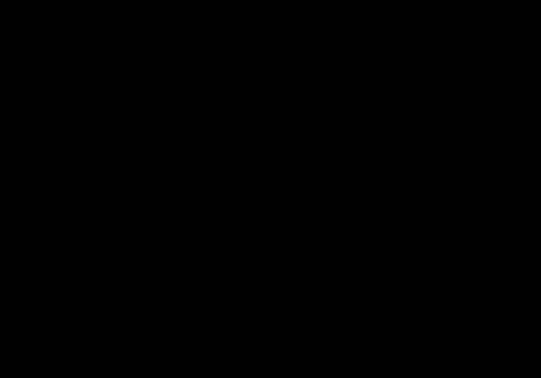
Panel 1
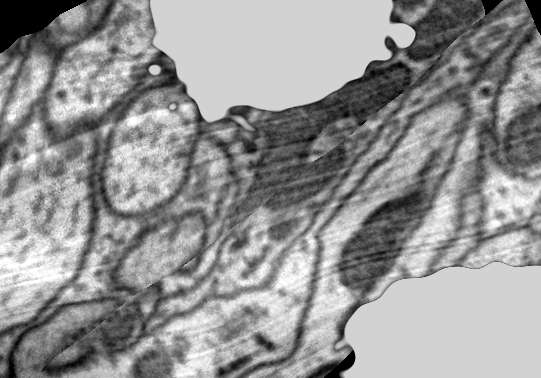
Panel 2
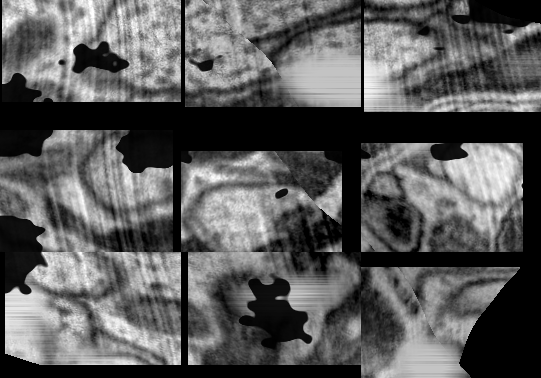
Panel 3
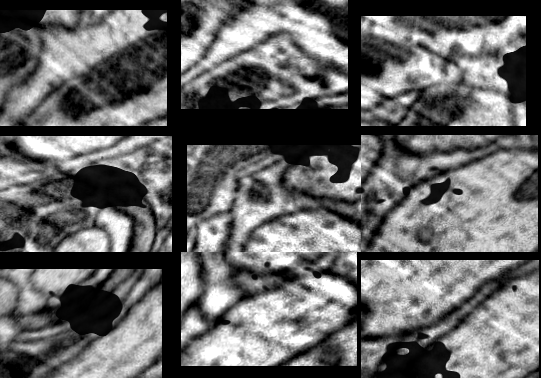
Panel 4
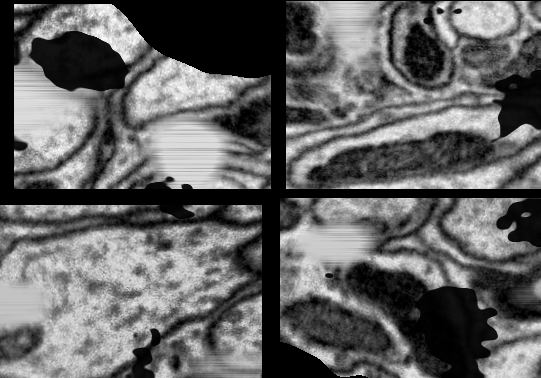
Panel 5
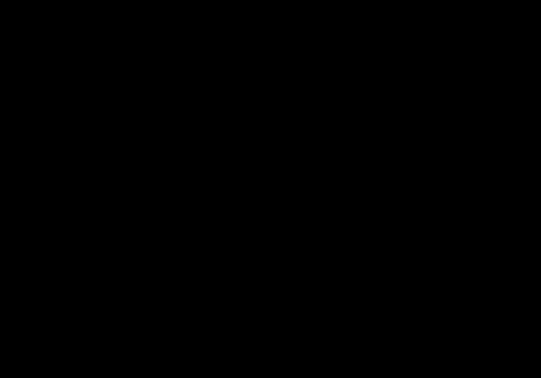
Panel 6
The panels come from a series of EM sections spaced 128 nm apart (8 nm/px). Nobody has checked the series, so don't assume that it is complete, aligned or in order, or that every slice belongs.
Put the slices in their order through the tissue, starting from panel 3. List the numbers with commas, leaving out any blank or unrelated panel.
3, 5, 4, 2

